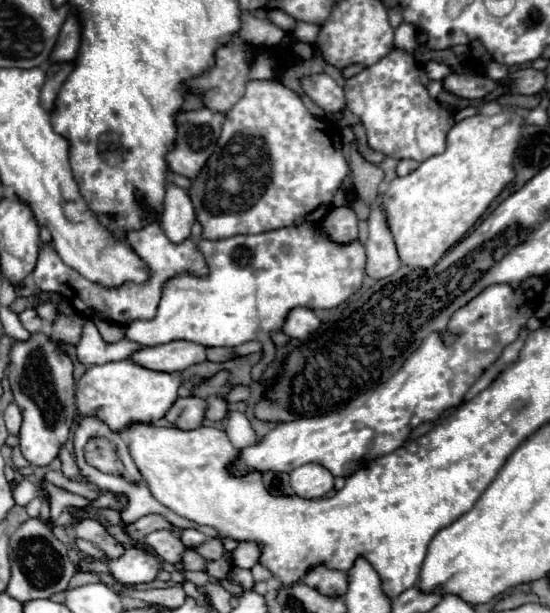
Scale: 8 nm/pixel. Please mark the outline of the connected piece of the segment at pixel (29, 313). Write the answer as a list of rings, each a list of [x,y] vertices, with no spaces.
[[[33,308],[21,312],[21,314],[19,314],[19,320],[23,322],[23,326],[25,326],[29,332],[39,332],[41,326],[43,326],[43,320],[39,318],[37,310],[33,310]]]

